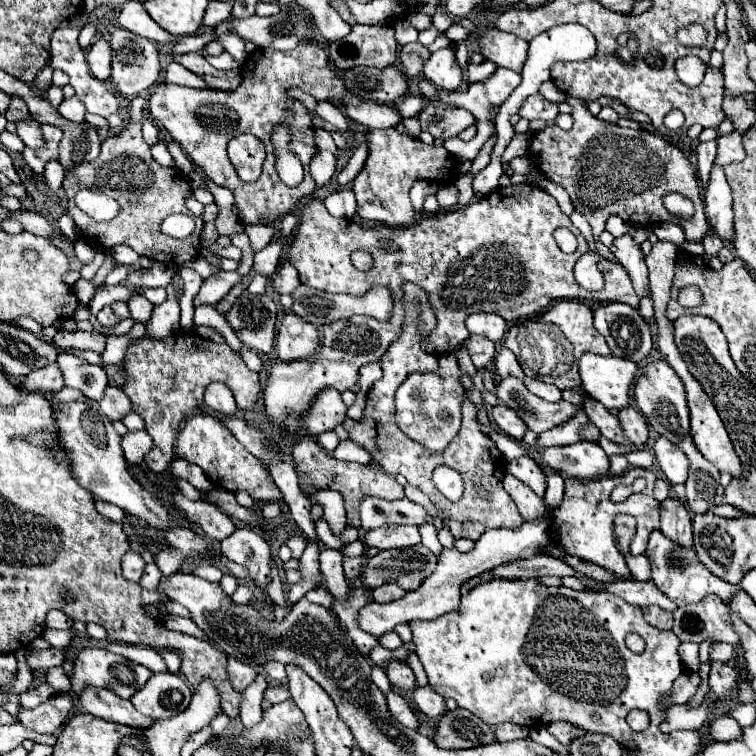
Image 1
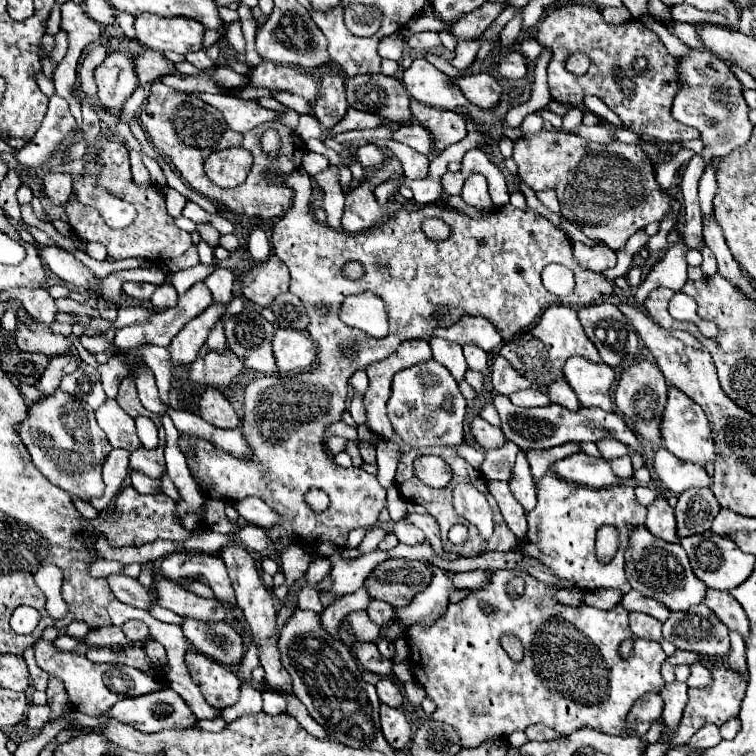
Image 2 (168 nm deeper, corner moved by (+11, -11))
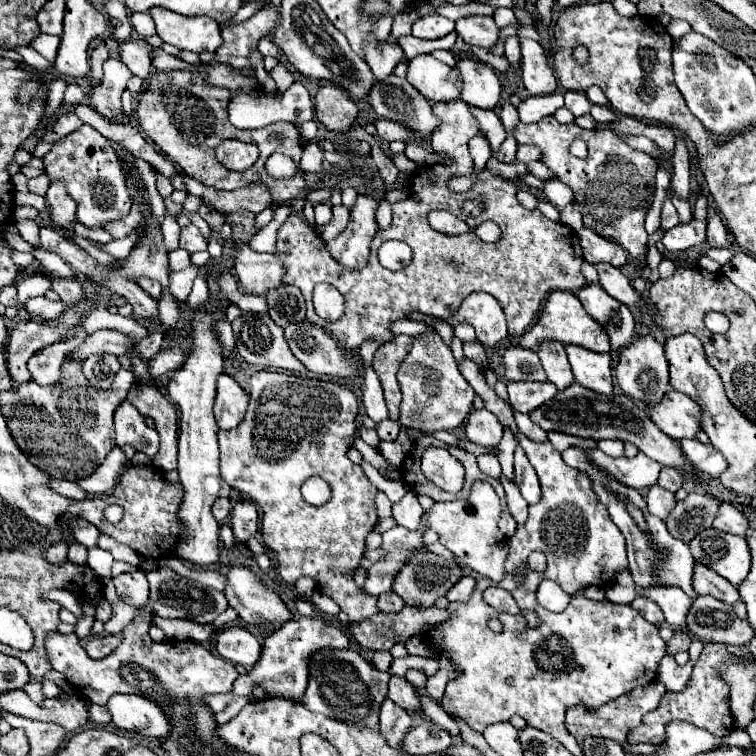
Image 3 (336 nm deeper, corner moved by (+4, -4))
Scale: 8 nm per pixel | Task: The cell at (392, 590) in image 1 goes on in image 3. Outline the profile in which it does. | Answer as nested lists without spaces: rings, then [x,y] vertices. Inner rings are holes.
[[[386,592],[378,596],[378,610],[380,612],[400,612],[404,608],[404,600],[396,592]]]

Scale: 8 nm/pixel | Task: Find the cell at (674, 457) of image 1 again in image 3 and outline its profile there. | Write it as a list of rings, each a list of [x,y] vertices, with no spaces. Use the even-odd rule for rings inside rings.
[[[680,440],[680,446],[684,458],[688,460],[694,472],[704,474],[708,478],[720,478],[720,474],[726,470],[724,456],[712,446],[702,444],[700,440]]]

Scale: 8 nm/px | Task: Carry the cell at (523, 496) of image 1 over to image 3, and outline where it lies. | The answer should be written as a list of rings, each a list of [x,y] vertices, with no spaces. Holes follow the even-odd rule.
[[[500,476],[500,482],[506,490],[506,500],[508,500],[508,510],[514,516],[514,520],[522,526],[528,520],[528,502],[522,498],[516,482],[508,480],[506,476]]]

